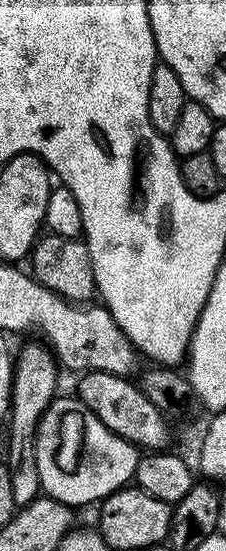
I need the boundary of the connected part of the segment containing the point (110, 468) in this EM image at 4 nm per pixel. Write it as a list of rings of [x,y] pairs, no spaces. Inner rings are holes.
[[[57,396],[36,428],[36,459],[40,488],[55,501],[79,507],[99,503],[125,488],[135,478],[142,453],[126,439],[114,435],[75,396]]]

